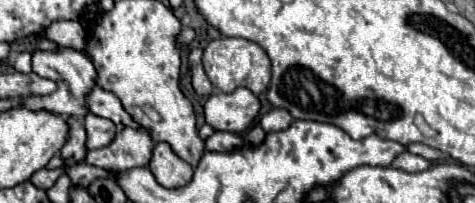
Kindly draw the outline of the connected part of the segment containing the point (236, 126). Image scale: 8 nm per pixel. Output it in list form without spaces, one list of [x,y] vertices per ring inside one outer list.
[[[237,88],[231,94],[219,92],[205,102],[205,122],[213,130],[225,132],[247,132],[259,112],[259,100],[247,88]]]

